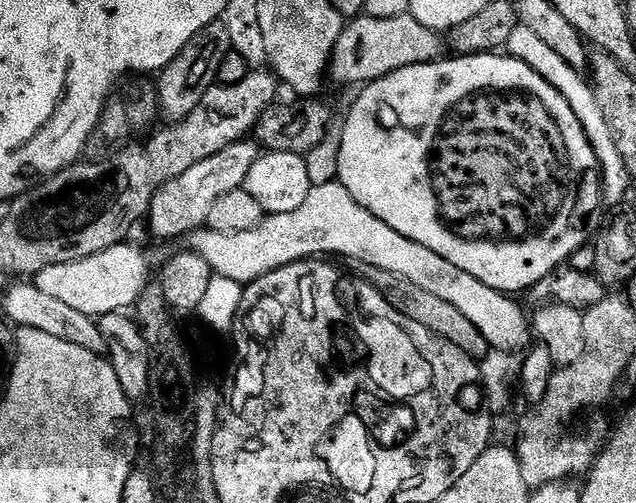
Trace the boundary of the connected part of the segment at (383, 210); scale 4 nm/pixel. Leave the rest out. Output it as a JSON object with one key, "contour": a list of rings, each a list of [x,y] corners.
{"contour":[[[504,52],[448,56],[438,62],[427,62],[410,68],[402,68],[398,72],[390,72],[376,82],[367,83],[361,90],[364,91],[357,96],[356,103],[353,104],[352,111],[349,112],[348,119],[345,120],[344,126],[342,125],[340,130],[342,148],[338,152],[338,181],[341,186],[346,188],[346,192],[350,192],[350,196],[354,196],[354,200],[358,200],[358,204],[362,204],[362,208],[366,208],[371,214],[378,216],[378,220],[390,224],[390,228],[394,228],[394,232],[402,232],[402,236],[422,244],[422,248],[430,248],[430,252],[438,252],[438,256],[442,256],[442,260],[450,260],[450,264],[454,264],[454,268],[462,268],[462,272],[470,272],[470,276],[474,276],[474,280],[482,280],[482,284],[500,290],[509,296],[519,295],[519,290],[521,292],[531,290],[534,284],[538,284],[538,280],[542,280],[547,274],[553,274],[556,267],[567,263],[569,256],[579,246],[585,245],[584,221],[595,212],[596,205],[599,204],[600,206],[602,202],[601,164],[586,136],[586,132],[582,128],[582,124],[578,124],[578,116],[574,116],[574,108],[570,108],[570,104],[566,104],[566,96],[562,96],[562,92],[558,92],[553,86],[546,84],[546,80],[542,80],[542,76],[538,76],[538,72],[534,72],[534,68],[530,68],[530,64],[526,64]]]}

